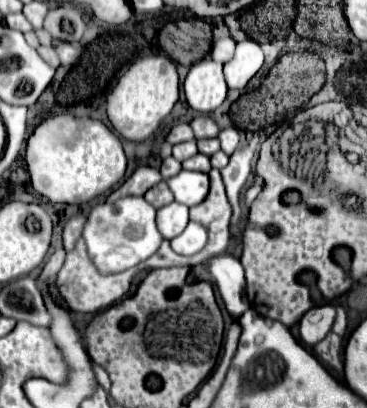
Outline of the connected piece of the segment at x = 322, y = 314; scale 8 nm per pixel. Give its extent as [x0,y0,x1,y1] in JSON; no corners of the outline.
[300,305,336,345]

